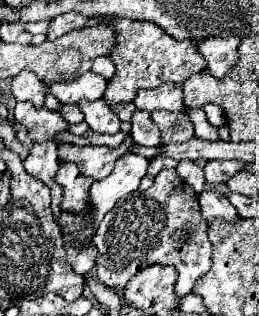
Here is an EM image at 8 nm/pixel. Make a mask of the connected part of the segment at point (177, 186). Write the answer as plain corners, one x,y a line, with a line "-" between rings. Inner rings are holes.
161,170
155,184
145,192
133,192
121,198
99,224
93,246
97,248
97,278
105,286
125,286
131,276
151,264
171,264
178,272
175,293
184,296
195,282
211,268
211,242
207,238
207,220
197,206
197,194
191,192
175,170
-
185,226
193,230
189,242
173,242
171,234

